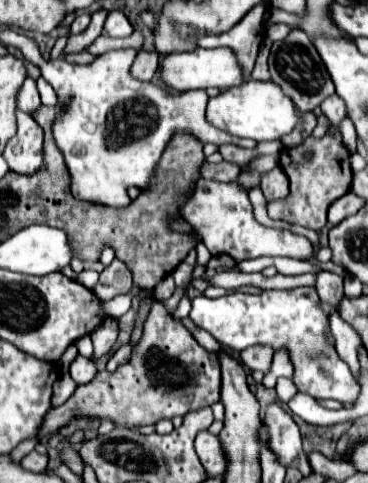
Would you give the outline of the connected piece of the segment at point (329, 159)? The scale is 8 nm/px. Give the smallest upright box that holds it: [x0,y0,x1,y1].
[269,126,351,232]

